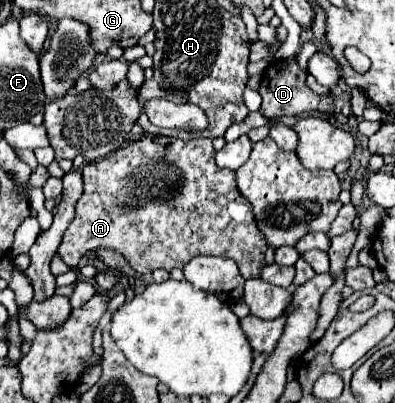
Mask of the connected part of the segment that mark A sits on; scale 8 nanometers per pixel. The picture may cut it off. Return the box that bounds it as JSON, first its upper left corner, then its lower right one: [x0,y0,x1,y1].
[58,135,266,279]

